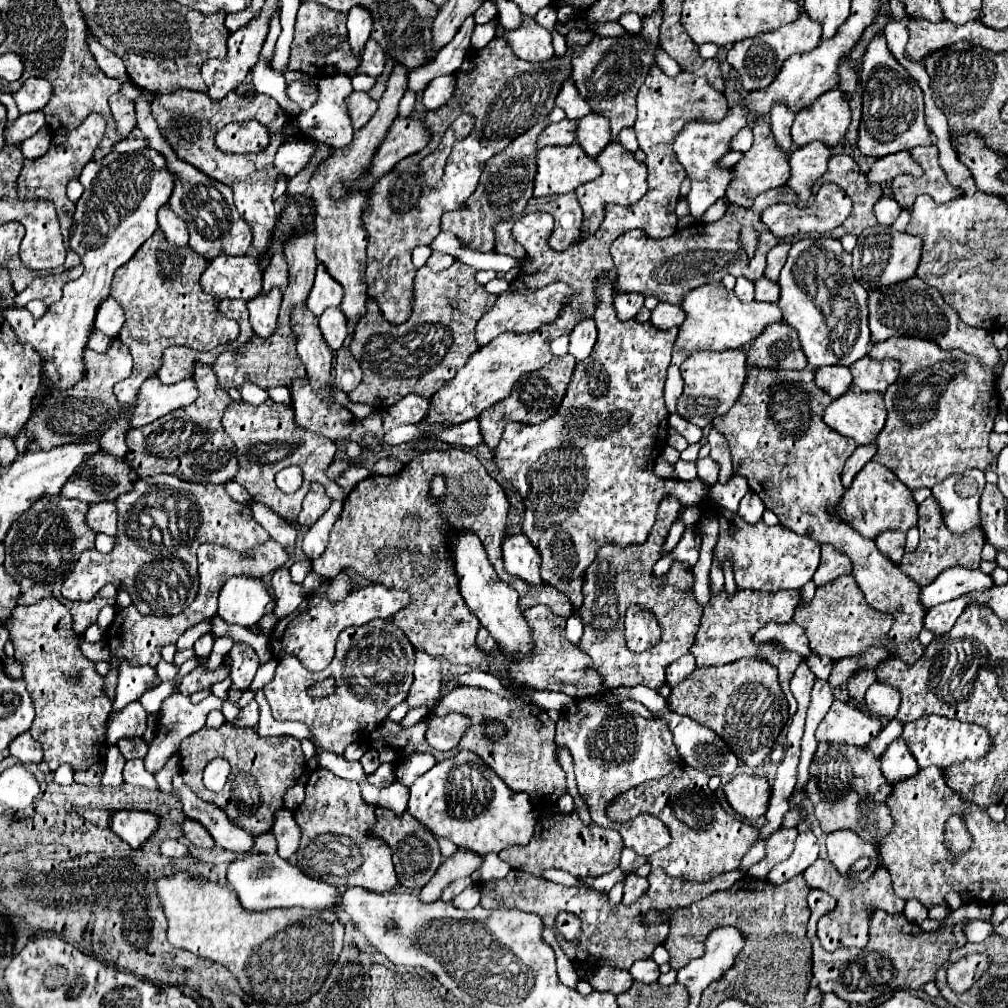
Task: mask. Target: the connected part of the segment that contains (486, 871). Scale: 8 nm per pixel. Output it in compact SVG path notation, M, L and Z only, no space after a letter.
M488 853L484 857L484 863L480 871L476 871L474 881L488 881L488 879L502 879L510 871L510 865L506 865L496 853Z

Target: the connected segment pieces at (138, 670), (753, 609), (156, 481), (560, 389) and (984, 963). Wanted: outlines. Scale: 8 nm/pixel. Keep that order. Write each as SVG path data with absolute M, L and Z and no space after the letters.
M124 663L124 667L120 669L120 683L116 687L116 703L112 705L112 713L120 711L128 703L138 701L155 677L157 674L152 667L132 667Z
M722 591L718 597L712 597L710 603L704 607L702 623L696 633L696 641L690 649L692 655L696 657L696 665L698 667L724 665L740 657L754 657L758 645L750 641L752 635L768 621L788 623L794 615L798 601L800 601L800 591L778 591L778 593L736 591L732 599L728 599L726 593Z
M154 475L134 481L130 491L120 493L114 499L114 505L118 509L118 531L114 535L114 549L110 553L100 553L96 549L84 551L62 585L64 599L90 601L106 583L114 583L118 589L130 593L132 603L142 611L142 615L178 615L192 603L198 591L196 549L202 543L216 543L232 551L248 553L270 539L268 533L252 517L250 505L230 499L222 485L190 483L176 479L174 475Z
M572 355L552 357L552 361L546 367L538 369L534 375L524 375L516 383L516 387L512 389L510 397L506 397L500 403L484 409L478 415L480 433L484 437L484 443L488 447L496 447L496 443L500 441L500 435L502 435L502 429L504 429L504 423L506 421L518 421L518 423L536 425L536 423L542 423L544 419L548 419L548 415L552 415L552 411L556 409L556 405L560 405L560 401L564 397L564 391L566 391L566 387L570 383L574 365L576 365L576 361L572 359Z
M966 955L958 963L948 967L948 983L954 991L966 991L990 965L986 955Z

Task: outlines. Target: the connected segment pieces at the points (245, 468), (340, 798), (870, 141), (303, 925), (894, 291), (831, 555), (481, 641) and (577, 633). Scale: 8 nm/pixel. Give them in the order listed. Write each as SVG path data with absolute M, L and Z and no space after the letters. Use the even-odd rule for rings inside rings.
M268 399L266 403L262 403L258 407L232 401L222 417L222 425L224 425L224 431L232 437L234 445L236 445L236 457L238 457L240 469L238 469L234 481L240 483L252 495L254 501L260 501L266 507L270 507L272 511L276 511L278 515L284 515L284 519L288 519L290 523L296 521L296 517L302 509L304 495L312 481L320 481L325 487L327 495L330 495L332 499L338 499L338 501L346 499L348 493L342 487L338 487L334 481L328 479L328 475L326 475L328 467L334 461L336 445L330 439L320 439L320 435L308 435L308 433L300 431L300 427L296 427L296 423L294 423L292 407L278 405L272 399ZM290 465L298 465L304 473L304 483L296 493L280 491L274 481L276 473Z
M324 767L314 769L310 773L308 785L306 785L306 799L294 811L294 815L296 815L296 823L302 829L302 843L298 849L298 867L308 877L336 885L336 887L360 885L374 893L386 893L398 883L394 863L392 863L392 851L390 851L388 843L384 843L384 839L380 839L380 837L370 835L370 829L376 825L376 809L374 809L374 805L364 803L356 781L342 779Z
M882 29L872 37L862 57L860 87L862 87L864 109L862 109L858 149L864 155L880 157L912 149L916 145L932 145L932 131L928 129L924 115L922 89L912 81L908 71L894 59L894 55L886 45Z
M186 873L164 877L156 887L168 917L168 941L174 947L228 967L242 989L256 1001L264 999L264 1003L276 1005L308 1001L320 991L342 953L344 923L330 909L248 913L240 907L236 893L226 885L200 883Z
M912 277L904 283L898 283L896 287L888 287L888 291L870 291L868 307L870 307L870 331L872 331L874 343L880 343L894 335L932 339L946 351L960 349L966 355L974 355L980 365L990 367L994 375L1000 377L1002 373L1000 351L994 347L992 333L986 329L978 329L978 327L970 327L962 323L956 311L952 311L952 307L946 307L938 291L928 287L920 277Z
M822 545L822 561L820 561L812 581L816 583L816 587L822 587L850 571L852 571L850 559L844 553L836 551L832 545Z
M484 627L478 629L478 635L476 635L476 643L480 649L490 650L497 646L494 638L490 635L490 631L486 631Z
M572 615L568 621L566 621L566 637L570 643L578 643L580 637L582 637L582 621L578 615Z

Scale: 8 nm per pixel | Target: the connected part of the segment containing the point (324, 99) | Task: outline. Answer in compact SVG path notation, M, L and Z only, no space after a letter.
M334 73L330 77L318 79L318 101L316 101L316 105L310 107L308 111L302 111L300 117L296 117L300 129L316 141L330 143L334 149L348 147L352 143L352 137L354 137L348 109L344 105L344 99L348 93L352 93L352 83L350 83L350 77L346 73Z

